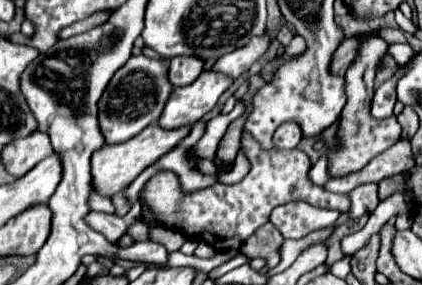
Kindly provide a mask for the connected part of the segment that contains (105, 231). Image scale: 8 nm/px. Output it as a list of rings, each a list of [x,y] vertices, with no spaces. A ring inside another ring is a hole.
[[[133,204],[131,212],[127,212],[123,218],[113,216],[113,214],[105,214],[105,212],[89,212],[89,216],[85,216],[85,222],[95,230],[101,232],[109,242],[117,242],[119,236],[123,236],[127,232],[127,228],[137,222],[141,218],[141,206]]]

